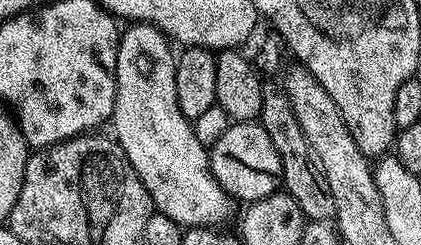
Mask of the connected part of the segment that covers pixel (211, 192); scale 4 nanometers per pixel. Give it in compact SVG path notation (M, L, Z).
M136 24L131 34L124 36L122 48L115 64L115 125L114 140L125 151L133 171L149 191L158 212L184 227L219 227L231 217L233 199L221 187L211 170L208 150L195 138L195 127L181 115L177 103L177 79L175 78L176 54L171 53L172 42L163 36L156 25Z

